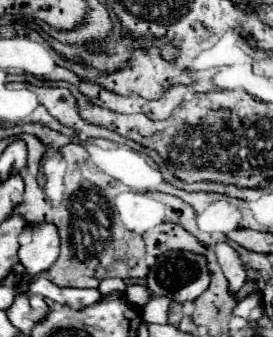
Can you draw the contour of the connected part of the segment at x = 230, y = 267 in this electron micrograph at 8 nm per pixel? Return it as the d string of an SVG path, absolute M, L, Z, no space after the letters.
M218 244L214 248L214 252L216 252L218 264L220 264L220 268L228 280L228 292L230 292L230 296L236 296L238 290L246 282L246 270L244 270L236 250L230 244Z

